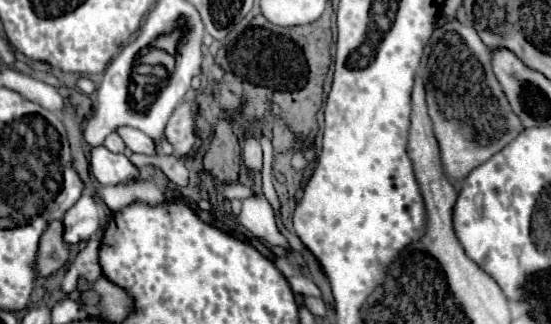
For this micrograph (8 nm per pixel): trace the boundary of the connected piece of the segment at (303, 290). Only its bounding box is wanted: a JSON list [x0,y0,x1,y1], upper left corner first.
[287,275,321,297]

